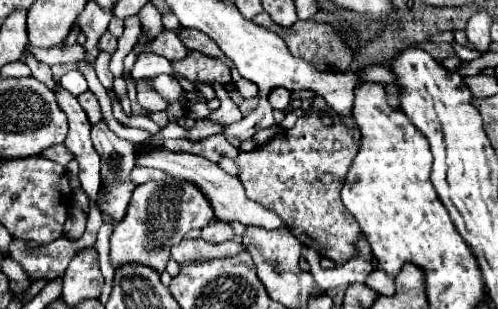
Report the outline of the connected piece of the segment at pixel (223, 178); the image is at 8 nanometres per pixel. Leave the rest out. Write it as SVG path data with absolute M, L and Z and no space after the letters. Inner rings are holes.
M159 147L159 149L143 151L139 155L139 159L137 159L137 165L155 167L155 169L161 169L161 171L169 173L171 177L185 179L185 181L197 185L197 189L201 189L201 193L209 199L209 203L211 203L211 207L215 211L215 217L219 217L223 221L239 221L243 225L261 225L265 229L277 229L277 227L283 225L283 221L275 213L267 211L259 203L249 201L245 197L245 189L243 189L243 185L241 185L241 181L237 177L221 171L217 163L211 163L205 157L193 155L193 153L173 153L173 151L167 151L165 147Z

